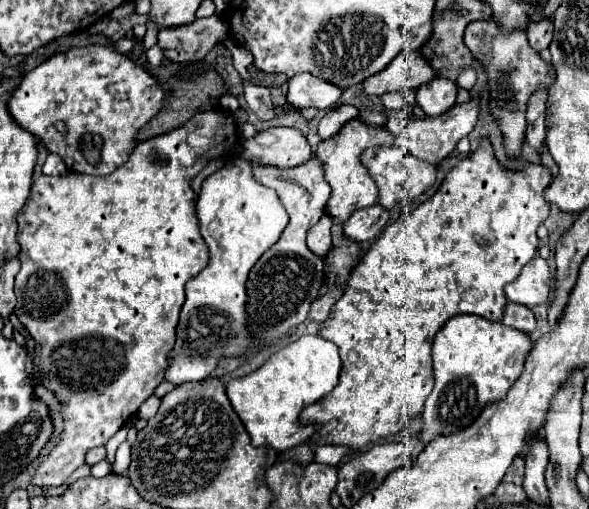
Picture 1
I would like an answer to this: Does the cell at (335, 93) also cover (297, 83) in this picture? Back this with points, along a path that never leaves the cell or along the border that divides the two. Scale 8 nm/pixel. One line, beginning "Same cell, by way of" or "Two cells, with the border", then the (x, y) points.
Same cell, by way of (316, 95)

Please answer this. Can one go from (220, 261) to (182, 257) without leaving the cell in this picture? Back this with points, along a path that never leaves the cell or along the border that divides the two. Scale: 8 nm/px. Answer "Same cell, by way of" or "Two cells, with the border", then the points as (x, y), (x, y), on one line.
Two cells, with the border (181, 312), (181, 308), (186, 300), (185, 286), (187, 282), (203, 271), (210, 258), (209, 247), (201, 236), (200, 222), (196, 213), (197, 204)

